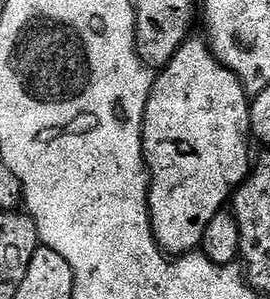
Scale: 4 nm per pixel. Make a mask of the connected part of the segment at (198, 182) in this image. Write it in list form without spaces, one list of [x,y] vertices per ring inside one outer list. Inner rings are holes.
[[[191,36],[186,39],[185,44],[172,56],[172,60],[166,66],[157,71],[154,87],[148,96],[148,104],[144,112],[142,121],[142,150],[146,154],[146,168],[151,177],[150,179],[150,223],[152,232],[158,246],[170,256],[181,256],[183,254],[193,254],[201,247],[204,240],[204,228],[212,224],[212,216],[223,213],[222,206],[231,201],[232,195],[243,182],[246,181],[246,175],[252,169],[252,154],[250,158],[250,146],[252,139],[250,137],[250,98],[246,90],[242,87],[242,82],[231,72],[227,66],[220,64],[216,56],[210,50],[210,44],[202,36]]]

